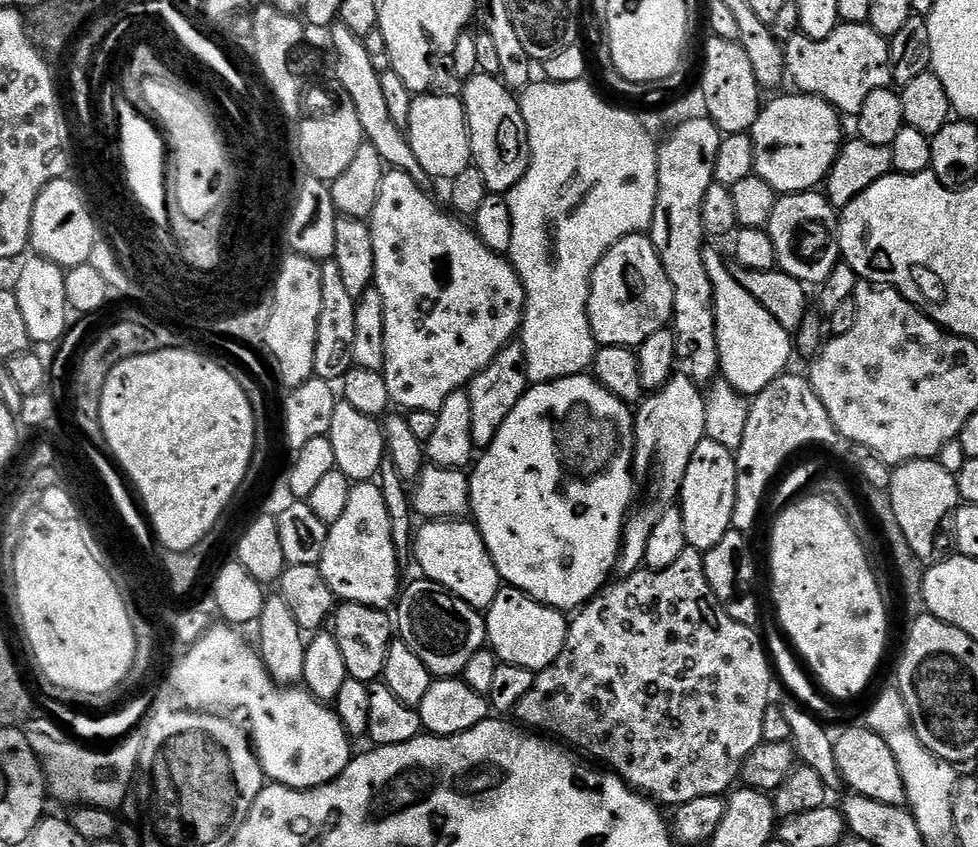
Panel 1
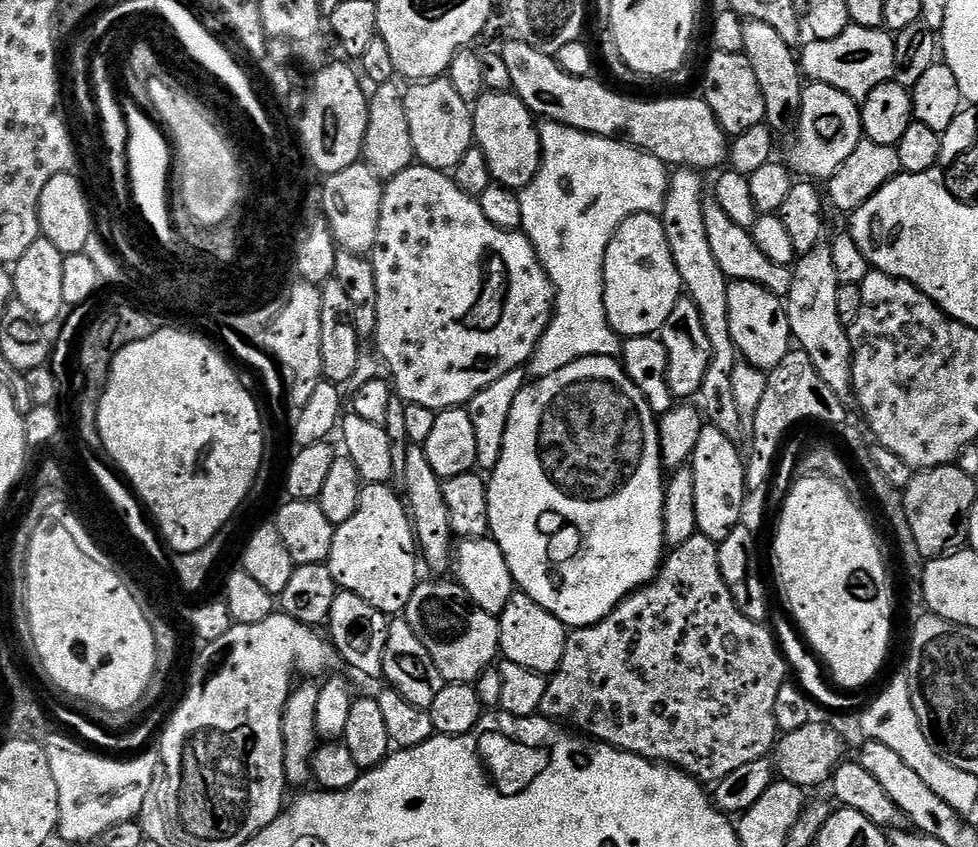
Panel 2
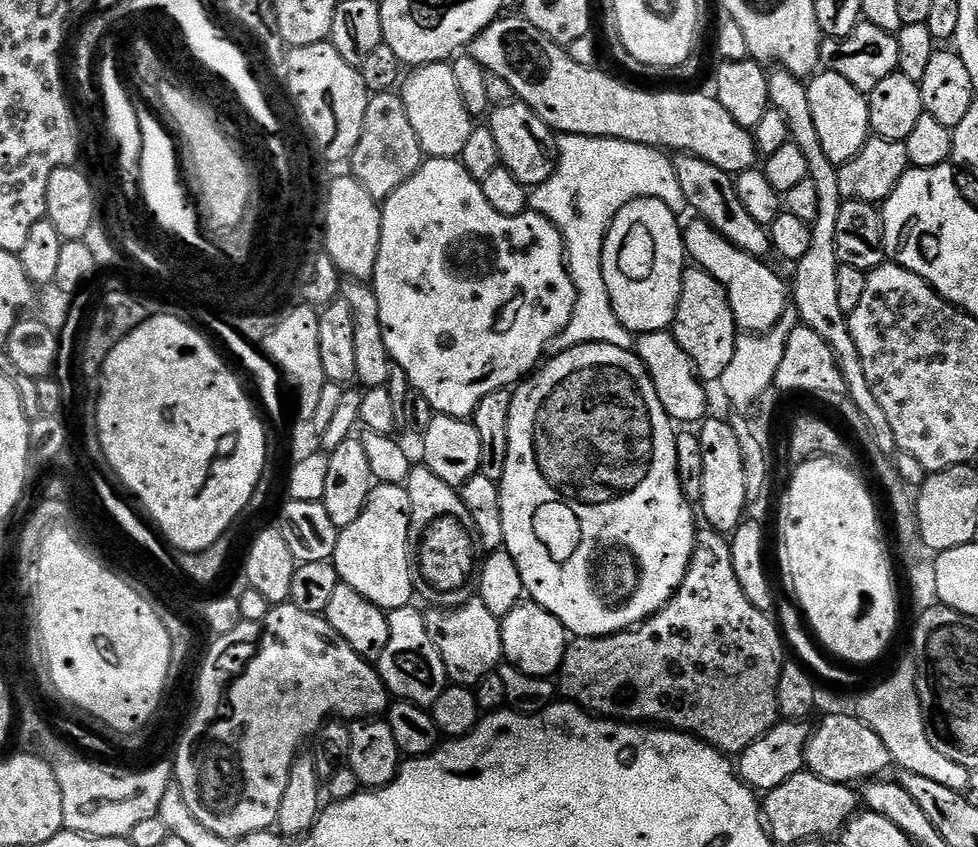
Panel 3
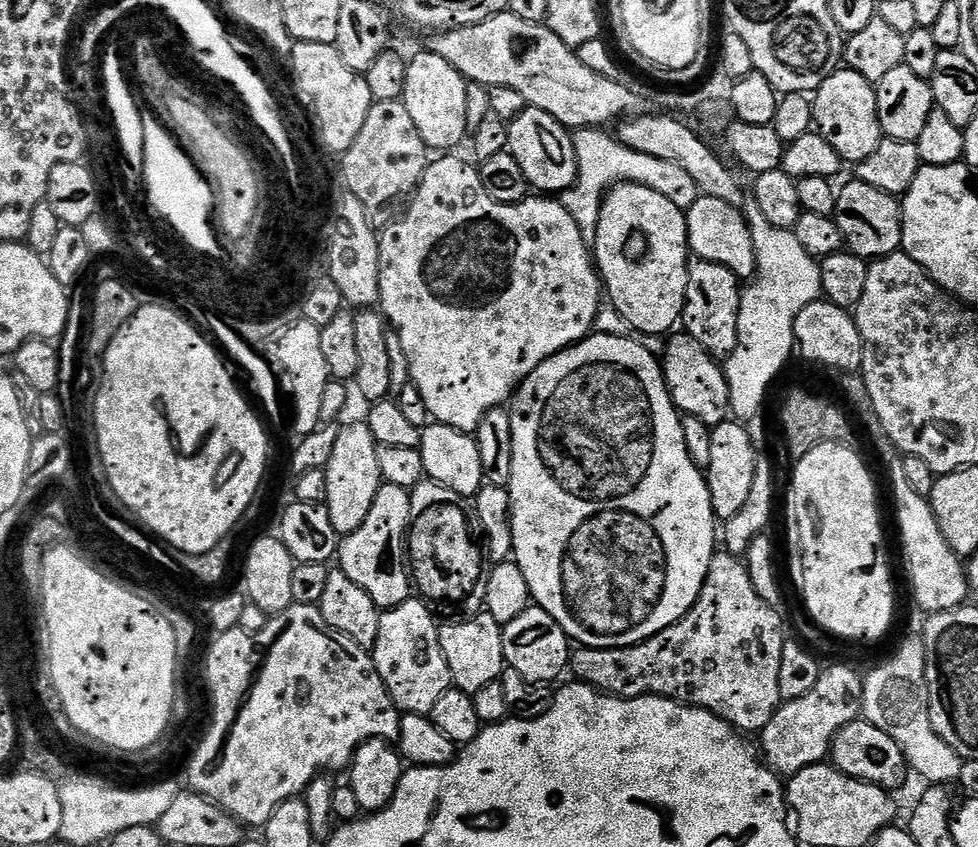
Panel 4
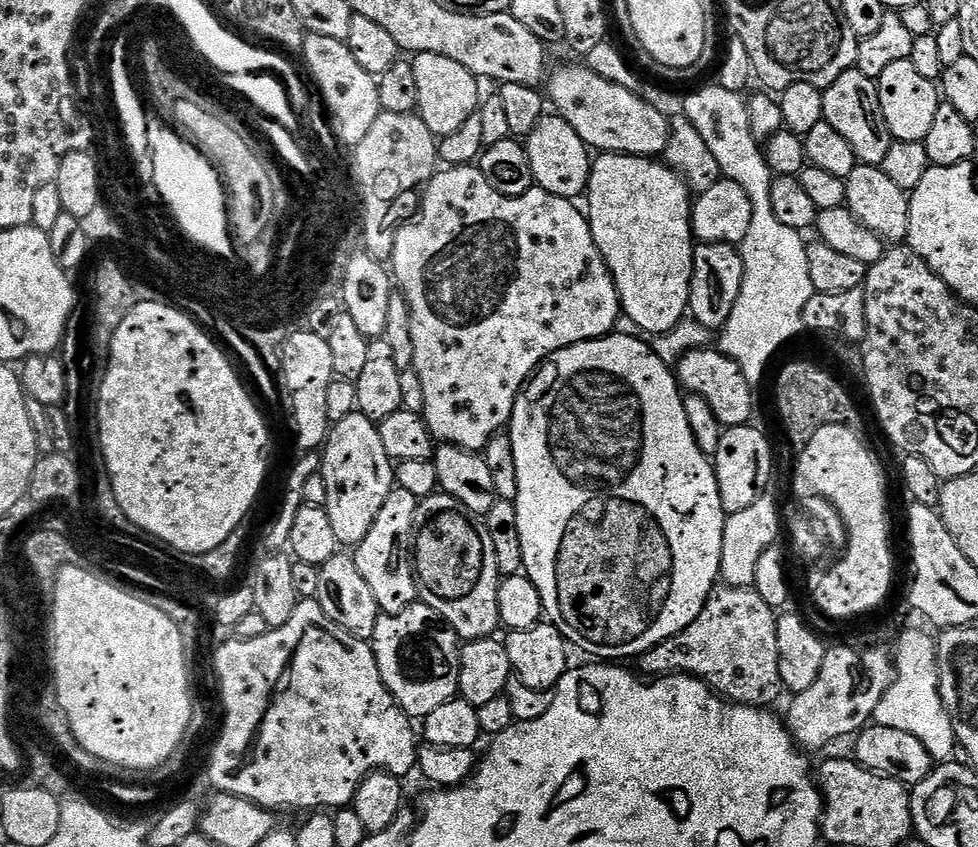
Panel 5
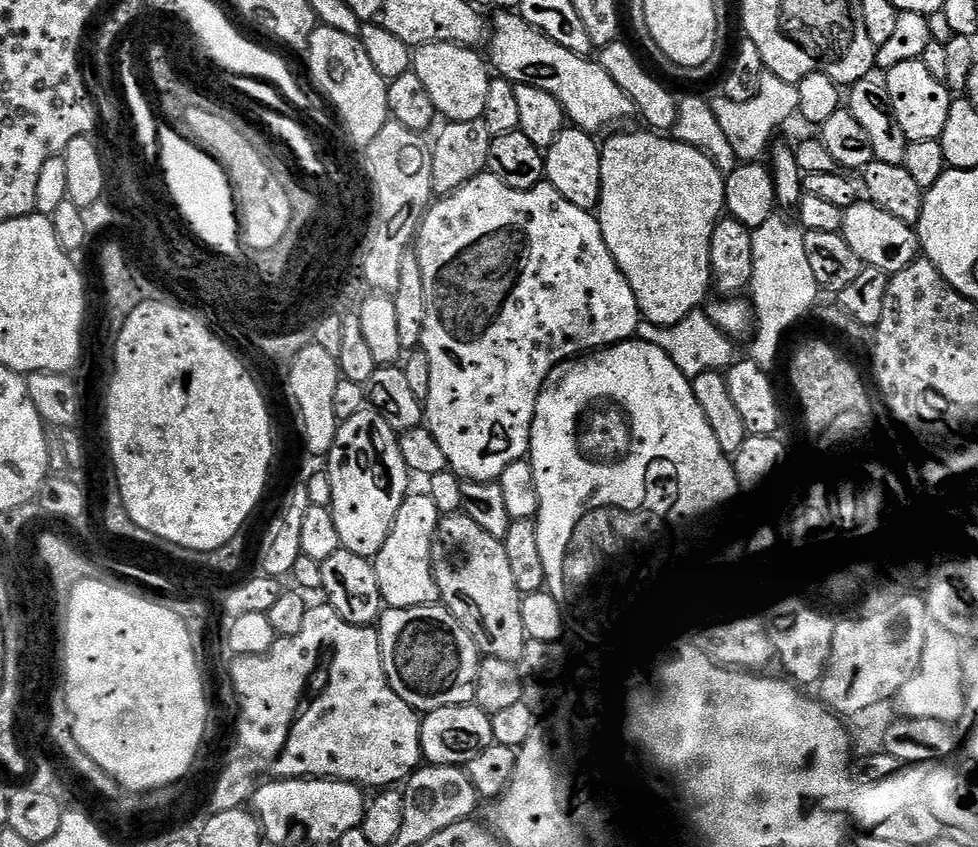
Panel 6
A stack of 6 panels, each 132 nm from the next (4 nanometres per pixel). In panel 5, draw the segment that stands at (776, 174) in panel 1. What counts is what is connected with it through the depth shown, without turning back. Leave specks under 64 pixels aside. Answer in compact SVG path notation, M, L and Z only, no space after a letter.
M855 67L844 72L829 88L823 89L824 118L854 150L856 159L862 164L883 165L886 154L890 151L893 139L890 126L886 126L886 114L882 114L882 102L878 98L876 81L866 78L860 69Z

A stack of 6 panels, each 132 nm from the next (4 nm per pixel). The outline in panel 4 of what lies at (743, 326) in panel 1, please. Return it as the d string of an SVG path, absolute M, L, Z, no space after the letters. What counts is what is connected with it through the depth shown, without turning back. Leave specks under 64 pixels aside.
M700 195L694 206L686 209L688 217L688 247L691 255L697 260L718 262L726 266L741 281L748 282L756 274L756 255L754 242L748 229L748 217L737 205L722 202L722 198L710 198Z

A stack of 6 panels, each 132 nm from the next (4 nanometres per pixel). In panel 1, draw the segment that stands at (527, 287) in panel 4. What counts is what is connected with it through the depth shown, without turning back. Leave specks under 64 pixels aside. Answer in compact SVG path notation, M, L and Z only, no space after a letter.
M395 170L385 171L384 177L382 178L382 186L378 190L378 202L374 206L370 217L370 227L372 229L372 237L374 238L374 270L376 271L376 279L374 281L374 287L376 287L382 294L382 306L386 310L386 362L384 363L384 377L386 378L386 387L390 389L390 398L392 399L393 405L399 406L401 404L401 409L407 410L408 412L413 412L414 410L430 410L431 412L437 413L440 411L442 402L446 402L446 398L450 398L450 394L461 391L465 386L471 384L472 379L478 375L486 366L490 366L490 362L501 350L507 346L507 344L513 343L517 339L518 333L520 331L520 326L524 322L524 287L520 281L520 276L516 273L515 268L512 267L511 263L501 253L492 252L484 243L482 243L476 236L475 231L471 227L468 228L463 219L457 218L451 211L439 208L438 205L432 201L433 197L420 189L418 182L414 182L414 178L410 178L410 174L405 172L397 172Z

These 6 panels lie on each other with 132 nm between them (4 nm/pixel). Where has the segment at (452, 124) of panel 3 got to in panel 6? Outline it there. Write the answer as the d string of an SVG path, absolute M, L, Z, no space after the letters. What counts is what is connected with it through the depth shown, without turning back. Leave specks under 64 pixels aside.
M435 40L432 44L419 45L412 53L412 68L418 78L422 78L422 86L426 86L430 102L434 102L437 113L445 121L478 120L484 115L486 90L490 90L490 68L485 57L483 60L476 51L475 47L467 44Z

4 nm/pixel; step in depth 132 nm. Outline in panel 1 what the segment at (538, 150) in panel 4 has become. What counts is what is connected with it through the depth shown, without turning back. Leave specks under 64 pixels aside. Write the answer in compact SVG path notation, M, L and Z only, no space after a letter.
M469 76L463 84L462 99L468 119L472 164L482 174L482 178L486 178L489 193L506 194L526 174L532 157L520 101L513 89L507 88L503 80L494 76Z

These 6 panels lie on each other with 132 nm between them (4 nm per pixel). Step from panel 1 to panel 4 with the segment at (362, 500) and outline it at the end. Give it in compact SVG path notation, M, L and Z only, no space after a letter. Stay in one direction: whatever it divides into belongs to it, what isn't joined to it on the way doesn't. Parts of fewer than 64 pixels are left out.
M381 483L378 494L374 494L374 502L370 506L370 514L366 514L366 522L358 526L350 535L343 537L338 544L338 564L339 571L344 572L370 598L381 610L396 608L403 600L409 599L410 596L410 568L406 563L406 541L408 539L408 530L413 518L412 514L412 493L409 489L393 484Z

